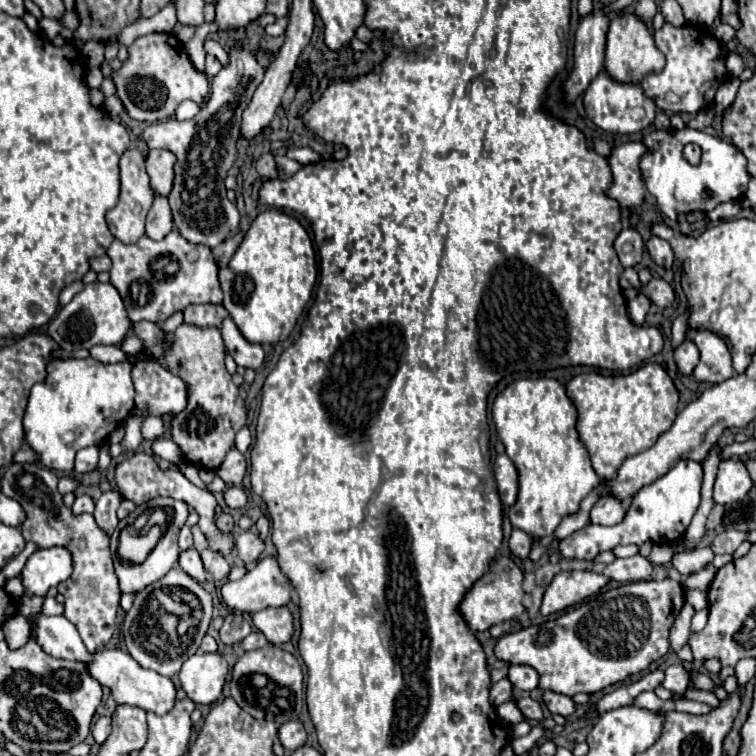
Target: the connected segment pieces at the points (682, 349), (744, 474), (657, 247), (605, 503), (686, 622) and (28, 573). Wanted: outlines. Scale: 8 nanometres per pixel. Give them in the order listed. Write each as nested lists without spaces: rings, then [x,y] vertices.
[[[684,340],[676,350],[674,350],[674,360],[678,364],[678,370],[686,376],[690,376],[700,360],[700,352],[696,348],[696,344],[692,344],[692,340]]]
[[[722,460],[714,482],[714,502],[740,502],[752,488],[752,478],[740,460]]]
[[[652,236],[648,242],[646,242],[646,248],[648,248],[648,254],[652,256],[652,260],[658,264],[658,266],[664,266],[664,268],[670,268],[672,262],[674,262],[674,252],[670,248],[670,244],[658,236]]]
[[[604,496],[600,498],[592,512],[590,512],[590,522],[592,524],[604,524],[604,526],[614,526],[618,522],[622,522],[624,518],[624,508],[622,508],[622,502],[612,498],[612,496]]]
[[[686,602],[684,604],[684,608],[680,610],[680,614],[678,614],[678,618],[676,618],[676,622],[674,622],[674,626],[672,626],[672,630],[670,630],[670,646],[672,646],[672,650],[680,650],[686,642],[688,642],[688,636],[690,636],[690,620],[692,620],[692,616],[694,616],[694,608]]]
[[[56,546],[36,550],[22,570],[22,582],[26,588],[24,594],[44,596],[50,586],[58,586],[70,576],[72,576],[72,554],[68,552],[68,548]]]

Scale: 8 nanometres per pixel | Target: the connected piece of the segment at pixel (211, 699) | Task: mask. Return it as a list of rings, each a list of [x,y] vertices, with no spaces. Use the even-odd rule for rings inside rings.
[[[196,652],[184,662],[178,678],[194,704],[214,704],[222,696],[228,672],[230,668],[222,654]]]

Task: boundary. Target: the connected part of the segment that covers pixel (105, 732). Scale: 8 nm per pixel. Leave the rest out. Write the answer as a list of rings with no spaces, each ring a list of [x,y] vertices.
[[[100,716],[98,722],[94,724],[92,736],[96,740],[96,744],[104,744],[104,740],[108,740],[108,736],[112,734],[112,718],[110,716]]]

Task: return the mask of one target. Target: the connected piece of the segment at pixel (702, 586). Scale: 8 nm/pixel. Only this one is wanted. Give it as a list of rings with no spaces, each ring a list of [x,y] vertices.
[[[706,564],[702,570],[698,570],[696,574],[690,574],[686,580],[684,580],[684,588],[686,590],[692,590],[692,588],[698,588],[698,590],[708,590],[708,584],[712,584],[714,576],[716,576],[718,568],[714,564]]]

